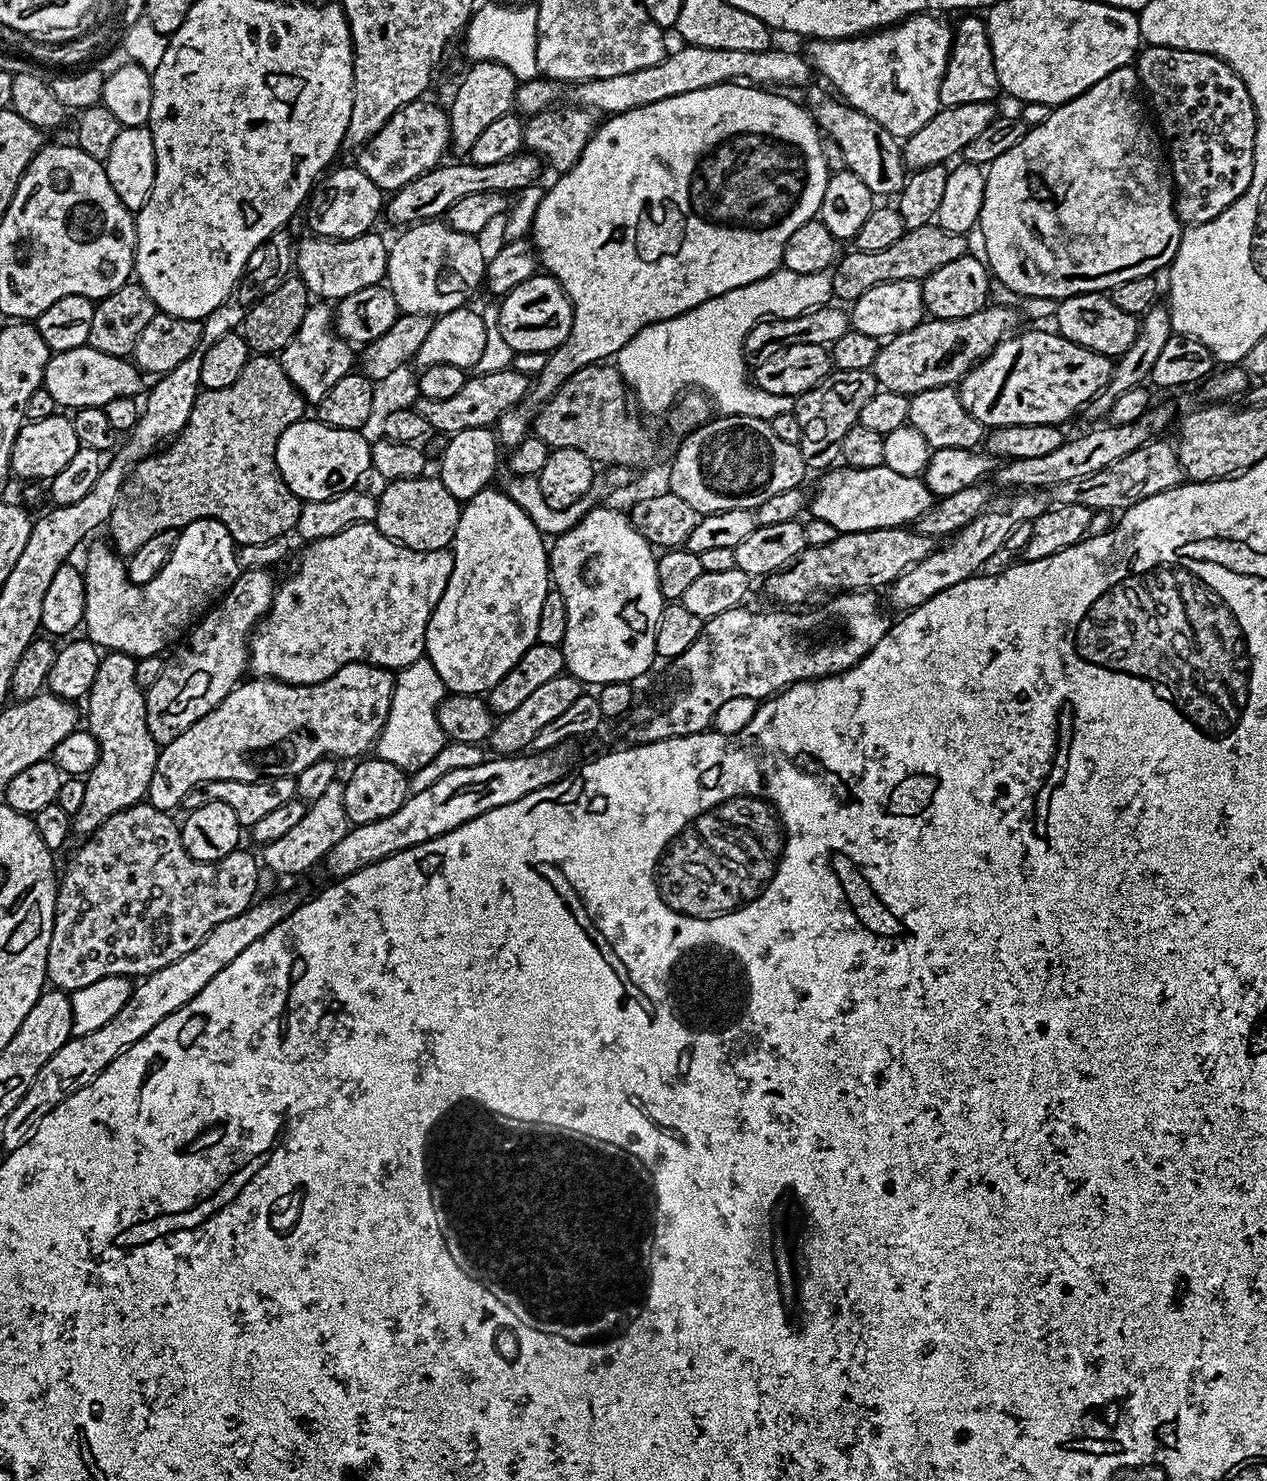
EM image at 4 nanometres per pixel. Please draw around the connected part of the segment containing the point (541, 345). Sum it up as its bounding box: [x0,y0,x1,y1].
[499,274,572,354]

